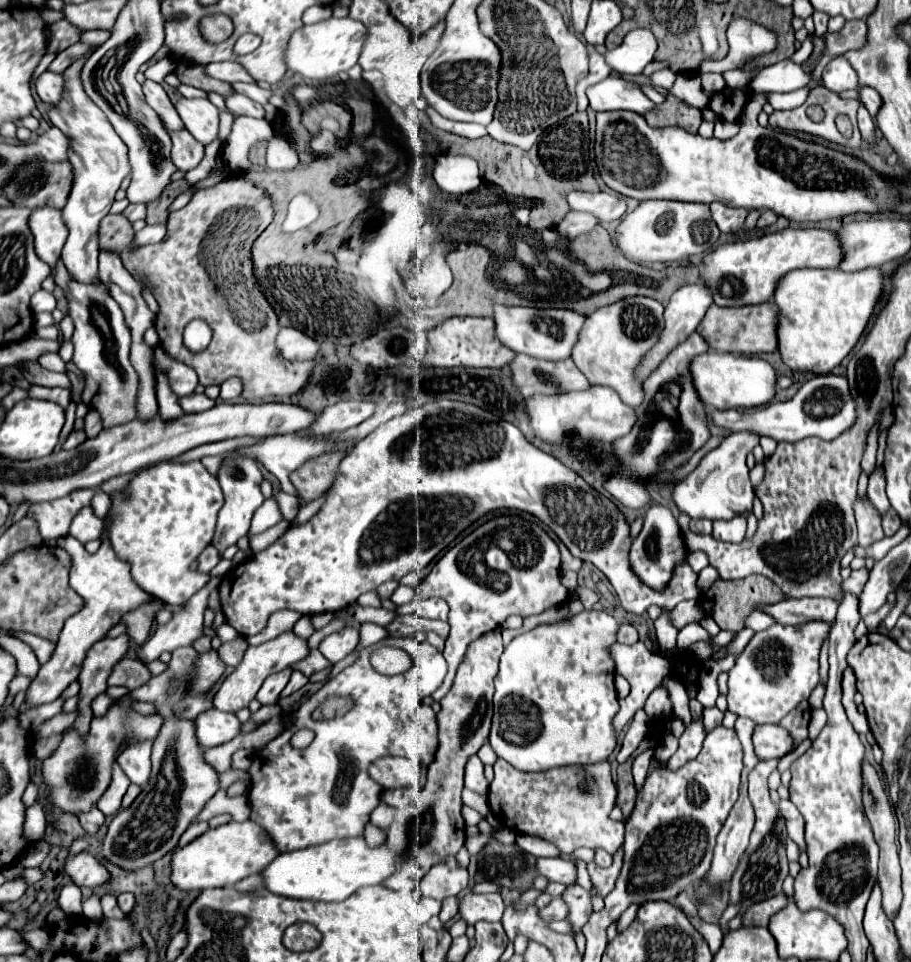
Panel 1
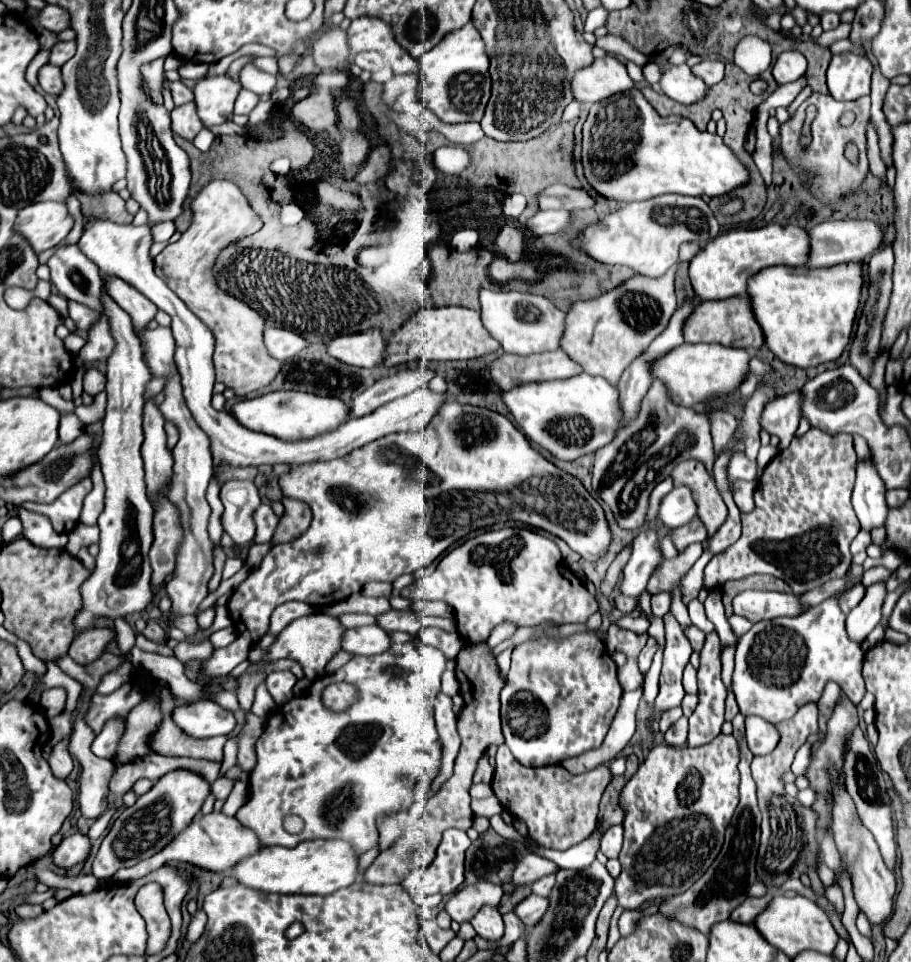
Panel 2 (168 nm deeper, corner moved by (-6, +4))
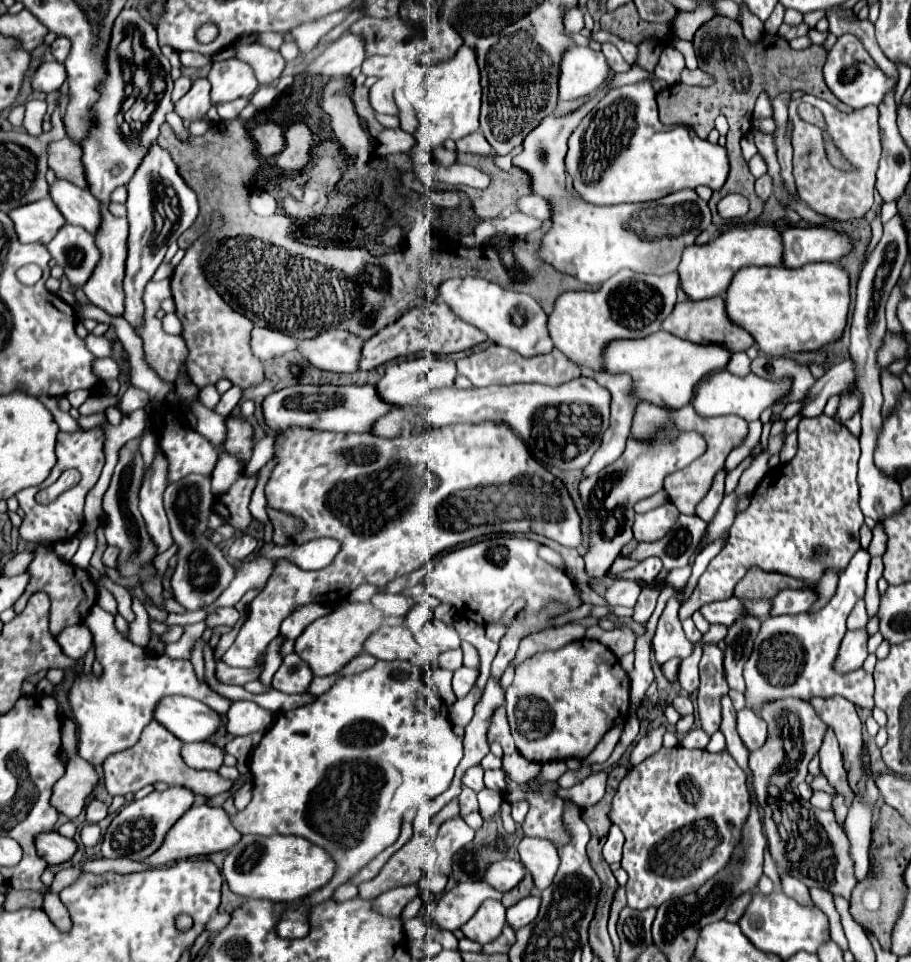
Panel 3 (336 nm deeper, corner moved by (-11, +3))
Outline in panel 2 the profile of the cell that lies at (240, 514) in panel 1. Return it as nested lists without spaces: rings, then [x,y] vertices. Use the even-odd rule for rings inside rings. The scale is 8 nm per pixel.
[[[229,480],[221,488],[221,500],[223,500],[223,506],[225,506],[225,512],[223,512],[223,530],[233,538],[235,544],[251,542],[255,538],[255,520],[253,520],[253,514],[261,506],[259,488],[253,482],[247,482],[247,480]]]

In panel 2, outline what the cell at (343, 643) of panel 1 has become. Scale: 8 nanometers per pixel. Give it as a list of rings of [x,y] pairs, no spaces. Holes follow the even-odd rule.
[[[377,624],[373,626],[361,626],[361,628],[349,628],[343,634],[341,650],[351,652],[351,654],[381,654],[389,648],[391,640],[383,628]]]

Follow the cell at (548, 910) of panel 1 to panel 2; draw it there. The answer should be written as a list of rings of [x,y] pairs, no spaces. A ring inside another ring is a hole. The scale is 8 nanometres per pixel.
[[[535,894],[527,896],[515,908],[515,914],[525,922],[525,926],[535,926],[535,922],[539,922],[545,912],[547,912],[547,898],[541,898],[541,896],[535,896]]]

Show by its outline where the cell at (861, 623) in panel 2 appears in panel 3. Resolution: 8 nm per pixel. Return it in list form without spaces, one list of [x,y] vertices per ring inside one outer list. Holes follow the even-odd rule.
[[[866,629],[848,631],[840,643],[840,655],[836,657],[836,671],[848,673],[848,671],[860,669],[864,659],[868,657],[866,641],[868,641]]]

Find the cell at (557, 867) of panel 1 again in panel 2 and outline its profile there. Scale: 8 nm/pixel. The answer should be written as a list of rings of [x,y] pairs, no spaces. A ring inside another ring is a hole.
[[[527,854],[525,858],[521,858],[515,866],[515,874],[513,874],[513,882],[515,884],[533,884],[535,880],[547,876],[547,874],[555,874],[559,872],[559,866],[543,856],[537,854]]]

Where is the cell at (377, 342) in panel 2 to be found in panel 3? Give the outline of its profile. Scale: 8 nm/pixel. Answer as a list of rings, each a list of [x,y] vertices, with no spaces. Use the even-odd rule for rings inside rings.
[[[324,331],[312,339],[300,339],[296,351],[314,367],[334,373],[358,371],[362,341],[348,331]]]

